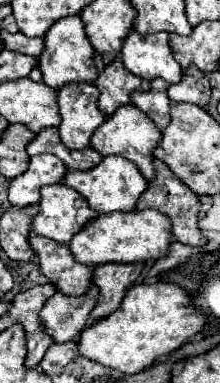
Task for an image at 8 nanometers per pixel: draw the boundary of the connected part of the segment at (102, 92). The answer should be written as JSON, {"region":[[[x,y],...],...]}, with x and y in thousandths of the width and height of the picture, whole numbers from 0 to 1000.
{"region":[[[432,144],[432,175],[450,185],[432,206],[432,227],[450,232],[450,264],[441,279],[505,300],[541,274],[586,269],[586,253],[605,238],[668,238],[677,217],[641,201],[568,185],[550,154],[514,154],[495,170],[459,159],[450,144]]]}

